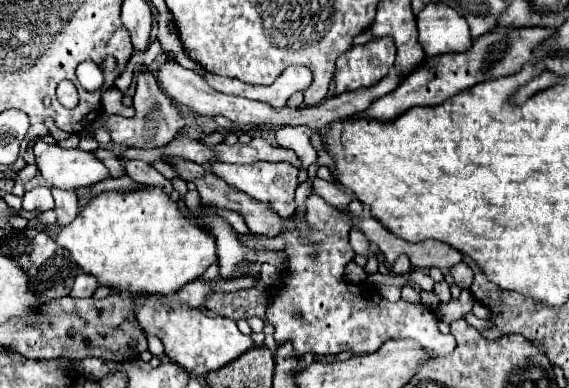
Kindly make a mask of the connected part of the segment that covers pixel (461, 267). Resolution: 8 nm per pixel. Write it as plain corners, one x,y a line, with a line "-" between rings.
466,263
454,265
454,267
450,269
450,275
452,275
452,279
456,281
456,285
458,285
460,289
468,289
470,283
472,283
472,269
470,269

